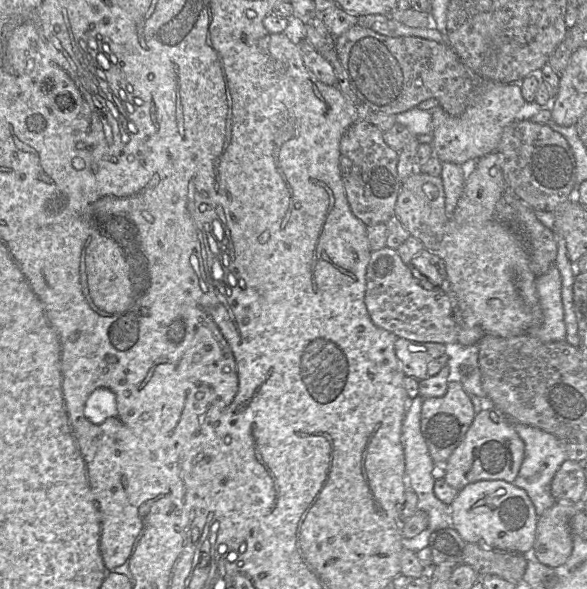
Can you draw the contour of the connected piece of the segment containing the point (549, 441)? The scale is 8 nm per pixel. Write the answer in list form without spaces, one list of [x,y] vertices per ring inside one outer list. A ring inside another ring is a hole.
[[[514,422],[512,424],[518,436],[524,442],[523,461],[512,483],[527,493],[539,517],[555,502],[550,491],[551,480],[567,457],[563,446],[552,434],[524,424]]]

